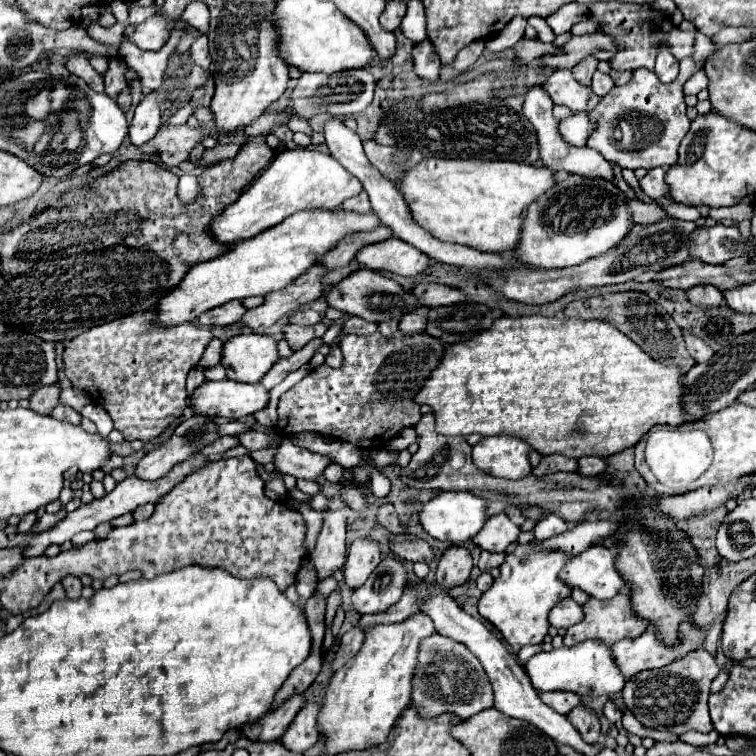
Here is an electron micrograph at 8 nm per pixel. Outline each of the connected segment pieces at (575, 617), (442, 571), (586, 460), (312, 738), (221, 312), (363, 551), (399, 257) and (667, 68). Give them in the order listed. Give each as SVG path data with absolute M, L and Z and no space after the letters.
M566 597L558 605L554 605L554 609L548 615L548 621L556 629L560 629L560 627L568 629L570 625L582 621L582 607L572 597Z
M450 547L444 551L442 559L438 561L438 569L436 569L436 577L434 581L438 585L444 585L446 589L458 587L462 583L466 583L470 579L470 571L472 571L472 557L466 549L462 547Z
M582 457L582 459L578 459L576 473L586 475L586 477L594 477L594 475L604 473L604 469L606 469L604 459L600 459L600 457Z
M306 703L290 723L286 733L282 735L280 743L294 753L304 753L306 749L310 749L318 741L318 731L316 731L318 711L320 711L320 705Z
M228 301L220 307L214 307L206 313L202 313L196 323L202 327L214 327L214 325L230 325L230 323L236 323L238 319L242 319L242 315L246 313L246 307L240 303L240 301Z
M358 539L352 543L348 551L348 559L344 565L344 581L350 589L358 589L366 583L370 573L380 563L380 545L372 539Z
M396 237L362 247L354 259L372 271L386 271L404 277L422 273L430 261L416 247L410 247L408 243L402 243L402 239Z
M660 49L658 57L656 57L656 69L654 73L658 75L658 79L662 83L672 83L678 75L678 61L674 59L674 55L670 55L668 49Z

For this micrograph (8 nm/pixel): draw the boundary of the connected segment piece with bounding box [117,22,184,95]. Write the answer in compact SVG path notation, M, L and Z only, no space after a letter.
M174 22L166 47L162 47L160 51L143 51L138 47L134 47L134 45L130 45L126 39L120 43L117 57L123 58L126 64L139 75L145 95L160 88L162 85L164 71L168 63L168 55L176 49L184 34L182 29L176 26L177 22Z

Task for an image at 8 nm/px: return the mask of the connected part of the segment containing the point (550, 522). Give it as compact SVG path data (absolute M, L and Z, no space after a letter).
M552 513L542 523L536 525L534 533L536 533L536 539L538 541L544 541L544 539L550 539L550 537L554 537L558 533L564 533L566 529L568 529L568 523L562 517L558 517L558 515Z

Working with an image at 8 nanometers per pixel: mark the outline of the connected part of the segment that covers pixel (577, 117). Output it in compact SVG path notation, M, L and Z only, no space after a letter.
M586 111L572 113L568 119L560 121L560 135L570 145L584 147L590 131L592 131L592 123L590 123L590 113L586 113Z

